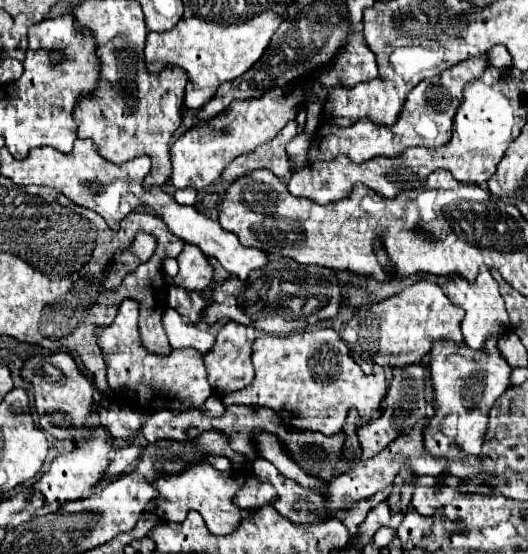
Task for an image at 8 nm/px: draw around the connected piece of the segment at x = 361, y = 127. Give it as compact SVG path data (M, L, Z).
M483 54L479 58L463 60L451 68L443 70L439 76L433 76L433 78L419 82L407 94L407 102L405 102L403 112L399 114L399 120L395 122L395 126L379 128L379 126L371 126L369 122L357 122L355 126L349 126L347 130L343 130L339 126L331 126L331 124L321 126L313 136L311 162L333 160L339 154L345 154L351 158L351 162L361 164L361 162L367 162L367 160L377 158L377 156L395 158L397 154L401 154L409 146L427 146L427 148L445 146L451 140L451 126L453 126L455 110L463 100L461 98L463 84L479 78L485 72L487 64L489 64L489 60Z

